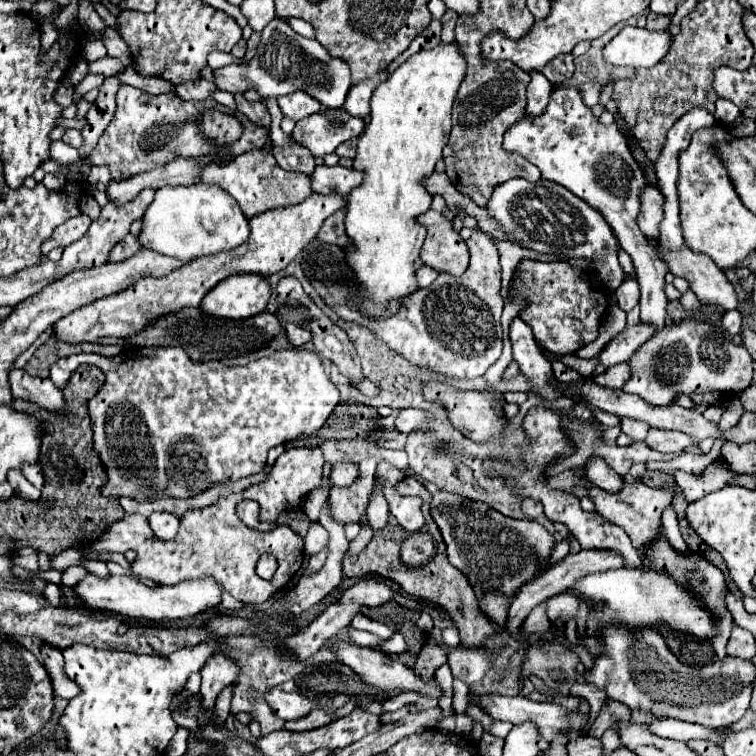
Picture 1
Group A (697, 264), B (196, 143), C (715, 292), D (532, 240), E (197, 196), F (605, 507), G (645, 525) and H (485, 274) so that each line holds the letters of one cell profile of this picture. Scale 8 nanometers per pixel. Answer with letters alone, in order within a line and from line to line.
A C
B
D
E
F G
H

